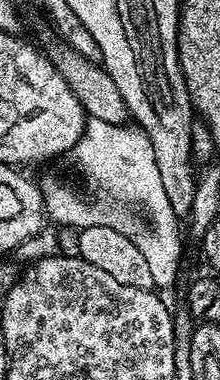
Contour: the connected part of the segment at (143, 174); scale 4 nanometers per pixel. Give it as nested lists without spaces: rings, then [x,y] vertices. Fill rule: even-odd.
[[[88,118],[81,140],[77,140],[75,145],[73,157],[79,165],[80,172],[83,173],[84,180],[95,189],[96,196],[112,198],[116,203],[86,202],[85,199],[78,198],[73,191],[66,190],[63,186],[46,187],[45,210],[50,221],[52,218],[53,221],[60,222],[63,226],[75,226],[74,228],[111,226],[117,232],[129,236],[129,240],[133,240],[133,244],[141,248],[141,256],[145,256],[145,261],[149,263],[156,287],[160,291],[169,289],[179,278],[179,265],[183,262],[183,240],[185,242],[185,238],[183,234],[179,235],[180,217],[174,214],[173,207],[169,204],[168,194],[165,193],[164,185],[161,184],[160,169],[157,168],[149,136],[135,124],[108,124],[105,120]],[[123,206],[136,206],[144,217],[139,214],[130,214]]]

